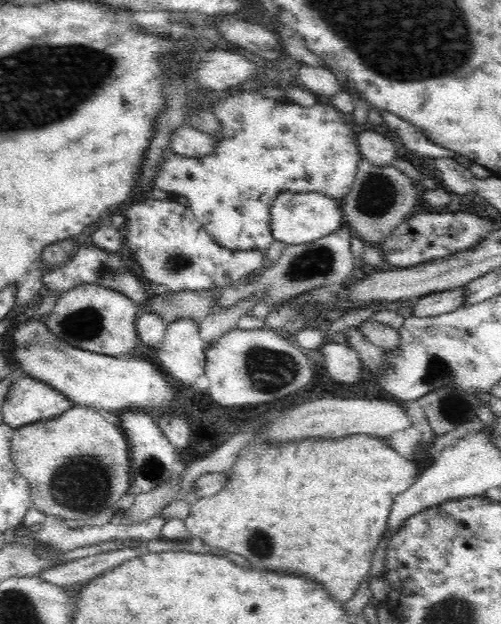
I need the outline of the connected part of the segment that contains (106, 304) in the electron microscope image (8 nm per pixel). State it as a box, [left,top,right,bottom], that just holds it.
[46,284,140,357]

